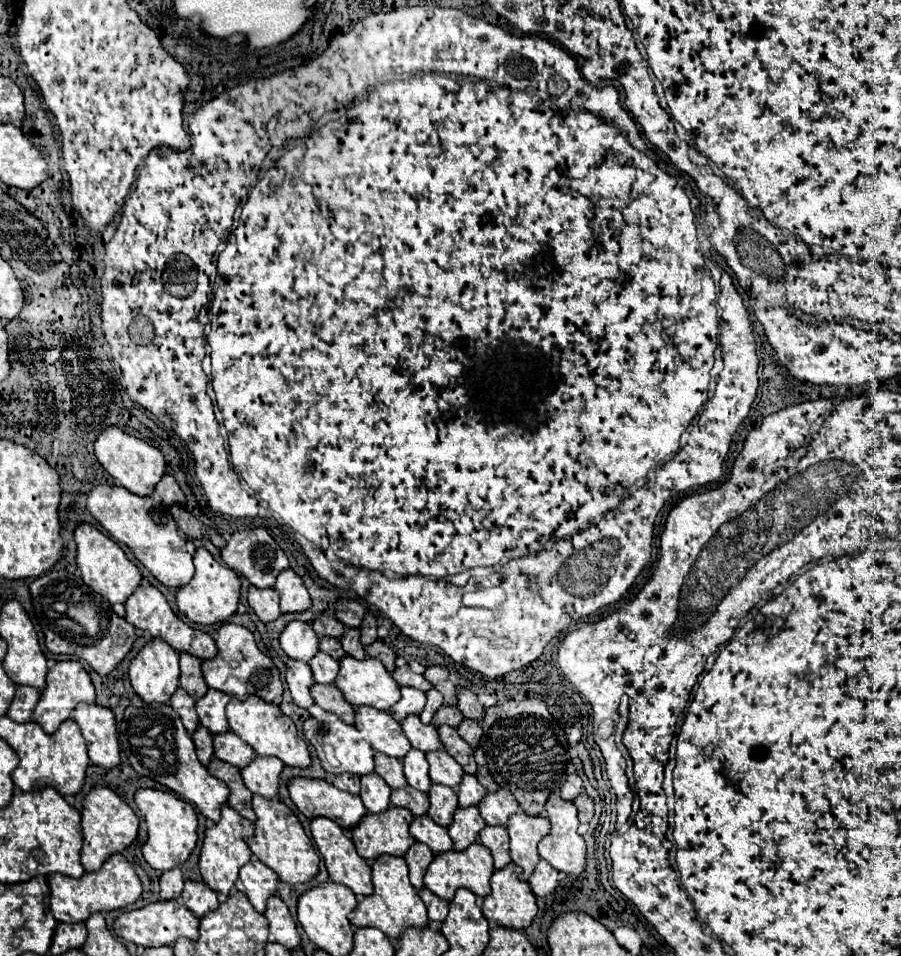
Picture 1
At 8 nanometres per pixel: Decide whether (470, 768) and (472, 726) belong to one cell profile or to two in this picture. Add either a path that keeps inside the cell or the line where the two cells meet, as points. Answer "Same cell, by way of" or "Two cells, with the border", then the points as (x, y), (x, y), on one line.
Two cells, with the border (457, 728), (460, 737), (462, 737), (462, 739), (464, 739), (466, 743), (469, 743), (475, 750)

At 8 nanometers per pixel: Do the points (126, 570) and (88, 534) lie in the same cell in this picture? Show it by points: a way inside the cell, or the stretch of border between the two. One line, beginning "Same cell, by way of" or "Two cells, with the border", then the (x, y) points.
Same cell, by way of (112, 567), (91, 560)

